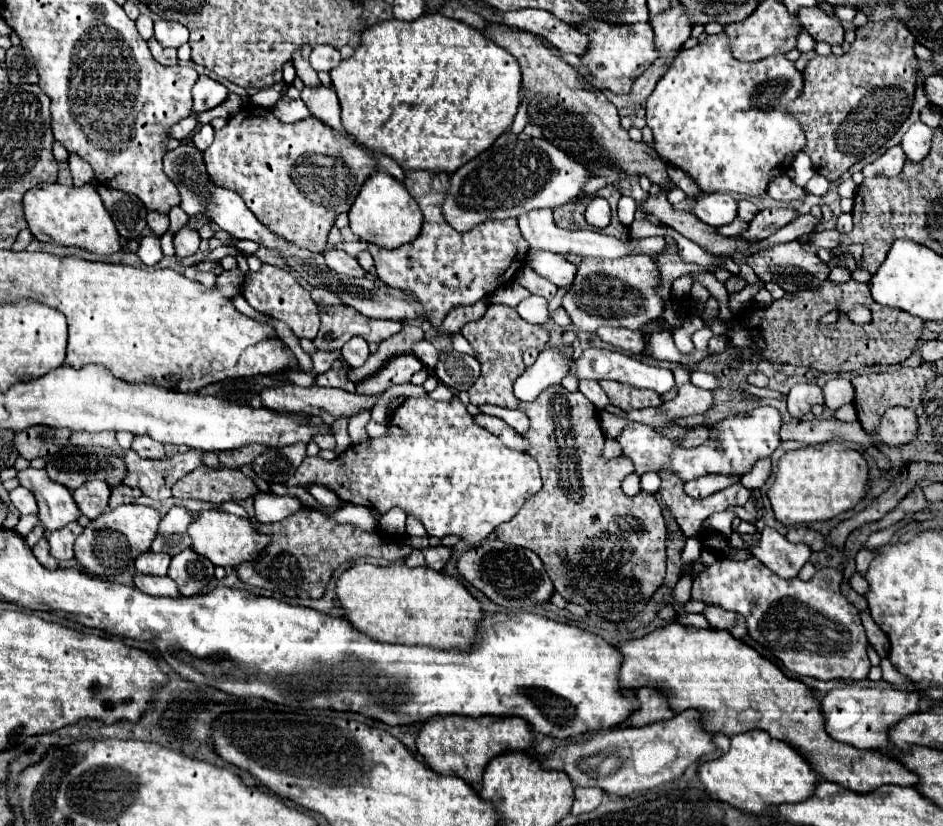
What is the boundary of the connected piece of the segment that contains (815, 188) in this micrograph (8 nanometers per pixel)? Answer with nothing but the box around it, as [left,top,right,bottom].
[805,174,829,196]

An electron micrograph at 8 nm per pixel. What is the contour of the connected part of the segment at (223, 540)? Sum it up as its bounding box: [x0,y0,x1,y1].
[189,510,271,568]

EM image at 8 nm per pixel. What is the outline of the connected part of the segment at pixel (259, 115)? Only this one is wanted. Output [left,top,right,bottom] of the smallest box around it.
[205,107,377,252]

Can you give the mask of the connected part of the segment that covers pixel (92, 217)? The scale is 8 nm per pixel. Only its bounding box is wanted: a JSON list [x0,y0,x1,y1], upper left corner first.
[23,182,121,254]

